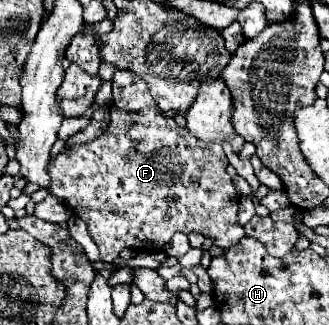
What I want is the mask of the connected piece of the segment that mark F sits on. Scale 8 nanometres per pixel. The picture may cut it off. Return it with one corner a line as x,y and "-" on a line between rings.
116,70
114,80
112,80
110,124
104,130
104,134
100,138
96,138
94,142
90,142
90,144
76,144
70,150
64,150
56,160
50,162
48,170
50,170
50,178
52,178
50,192
54,196
66,200
70,210
86,222
88,234
92,236
92,240
96,242
96,246
100,250
100,260
102,262
114,262
124,248
134,248
138,252
158,250
158,248
166,246
176,232
184,232
184,234
200,232
204,236
212,236
216,240
214,246
220,246
220,248
234,246
240,238
244,238
244,228
238,226
238,216
236,216
236,212
238,212
238,194
236,194
236,190
232,186
232,178
226,174
226,166
228,166
228,158
226,158
226,154
224,154
224,150
222,150
222,146
218,142
200,142
194,134
188,132
187,128
178,127
178,124
174,122
174,118
164,116
164,112
156,108
156,104
154,104
150,92
148,92
148,86
146,86
144,80
140,80
136,74
132,74
128,70

